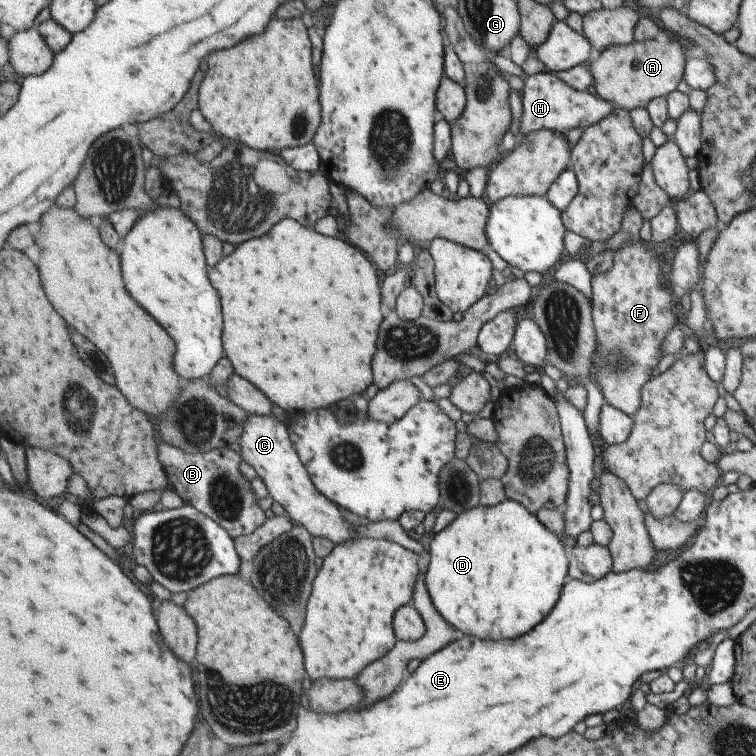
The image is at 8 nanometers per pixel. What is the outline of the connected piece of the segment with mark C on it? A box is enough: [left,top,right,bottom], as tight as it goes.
[238,414,357,545]

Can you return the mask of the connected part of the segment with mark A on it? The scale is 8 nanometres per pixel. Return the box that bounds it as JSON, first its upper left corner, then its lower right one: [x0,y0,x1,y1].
[590,40,685,111]

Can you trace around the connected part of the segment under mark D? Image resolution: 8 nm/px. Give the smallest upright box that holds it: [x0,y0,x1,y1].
[426,498,570,640]

